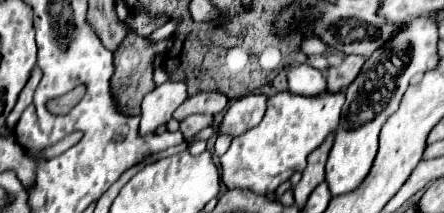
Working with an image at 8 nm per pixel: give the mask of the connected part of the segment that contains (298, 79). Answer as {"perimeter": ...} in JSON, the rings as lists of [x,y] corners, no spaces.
{"perimeter":[[[307,64],[289,66],[287,82],[289,82],[289,92],[301,94],[301,96],[315,96],[315,94],[325,92],[323,72],[319,72],[317,68],[311,68]]]}

